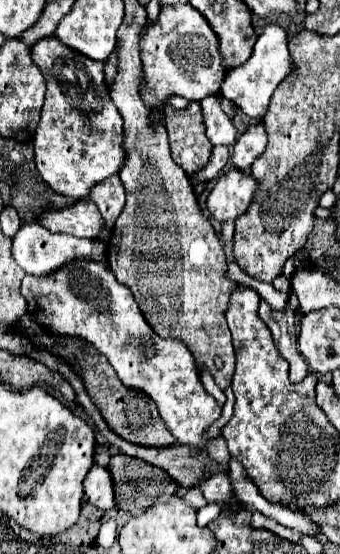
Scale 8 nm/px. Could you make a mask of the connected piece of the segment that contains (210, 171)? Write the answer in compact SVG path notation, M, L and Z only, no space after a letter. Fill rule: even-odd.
M214 146L214 148L212 148L212 154L210 154L210 160L206 162L204 168L200 168L200 174L194 174L194 176L188 178L190 184L198 184L198 186L194 188L196 194L200 194L200 192L204 190L204 184L200 184L200 182L210 182L210 180L214 180L214 178L220 174L220 170L224 168L226 160L228 160L228 148L224 148L224 146Z

